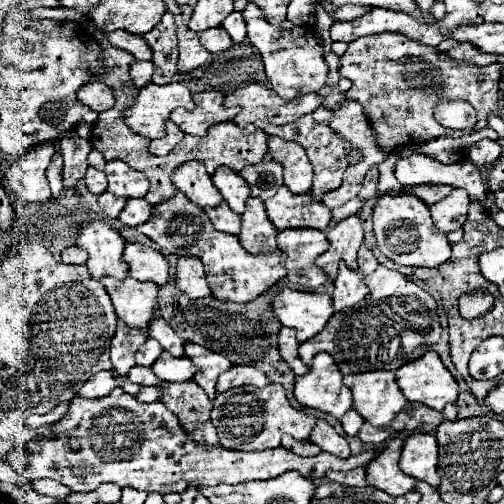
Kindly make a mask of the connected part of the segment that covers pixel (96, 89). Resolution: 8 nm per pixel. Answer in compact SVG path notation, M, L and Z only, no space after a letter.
M91 82L91 84L85 84L79 92L77 92L77 98L87 104L89 108L93 108L95 112L101 113L103 110L109 110L115 106L115 96L113 96L113 90L103 84L103 82Z

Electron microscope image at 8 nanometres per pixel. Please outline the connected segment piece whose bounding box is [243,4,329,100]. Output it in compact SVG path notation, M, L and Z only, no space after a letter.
M247 4L247 8L243 10L243 18L247 24L247 40L259 50L265 64L267 80L281 98L293 100L297 96L319 92L323 88L329 74L329 66L323 58L323 48L319 46L315 36L311 36L311 32L289 20L273 26L265 20L261 8L257 8L255 4Z

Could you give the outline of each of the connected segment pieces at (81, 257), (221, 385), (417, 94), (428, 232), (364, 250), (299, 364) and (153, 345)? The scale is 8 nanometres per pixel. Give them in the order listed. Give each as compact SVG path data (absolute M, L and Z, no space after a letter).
M69 246L63 250L61 254L61 260L63 264L79 264L79 266L85 266L87 264L87 252L79 246Z
M243 364L243 366L231 366L227 372L223 372L217 380L217 392L235 388L235 386L247 386L253 384L257 388L263 388L269 384L269 378L265 378L265 372L261 372L253 364Z
M381 32L377 36L363 36L361 40L353 40L349 44L347 52L341 56L339 72L341 72L341 76L345 76L353 82L353 88L349 88L345 92L345 96L347 96L347 100L353 100L363 106L369 128L373 130L373 136L377 138L379 148L385 152L395 152L405 146L417 146L417 144L423 144L423 142L439 138L439 136L459 136L459 130L443 128L435 120L433 110L441 100L465 100L471 106L475 106L477 130L487 126L487 118L491 114L501 114L501 108L499 108L501 64L499 62L489 64L489 66L461 64L461 62L449 58L445 52L439 52L425 44L417 44L417 40L409 40L407 36L395 34L395 32Z
M387 192L377 196L373 208L373 232L379 250L403 266L439 266L451 258L451 244L443 232L439 232L431 220L429 206L409 192Z
M361 246L361 250L357 254L357 262L358 270L361 274L369 274L369 272L373 272L379 266L379 262L375 260L375 256L371 254L371 250L367 246Z
M281 328L281 332L279 332L279 352L281 352L283 360L293 368L293 372L297 376L301 376L301 374L307 372L309 366L303 364L303 360L299 358L297 350L299 350L299 342L295 338L293 328Z
M149 338L135 354L135 360L137 360L137 366L145 366L145 368L151 368L153 362L157 360L157 356L163 352L161 344L157 344L157 340Z

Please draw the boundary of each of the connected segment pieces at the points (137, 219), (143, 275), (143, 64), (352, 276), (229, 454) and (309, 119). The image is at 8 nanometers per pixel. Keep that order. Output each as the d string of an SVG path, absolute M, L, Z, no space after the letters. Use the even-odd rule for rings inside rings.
M133 198L133 200L127 200L119 220L127 226L137 226L137 224L143 224L145 220L149 220L151 210L153 210L151 202L147 202L145 198Z
M127 244L123 252L123 260L129 264L129 276L139 282L155 282L165 286L171 280L169 260L143 244Z
M137 60L131 64L131 78L135 86L147 86L151 82L151 74L153 74L153 62Z
M339 264L339 274L335 280L333 306L335 310L349 308L367 296L367 286L363 284L363 276L357 270L347 268L347 264Z
M113 388L113 392L109 396L97 398L97 400L87 400L87 398L75 396L69 402L67 414L59 422L51 424L49 428L53 428L53 432L55 432L53 438L35 438L33 442L27 442L23 450L11 450L7 460L13 466L13 470L17 474L25 476L27 480L45 478L57 480L57 482L69 486L73 492L91 492L103 482L113 482L113 484L119 484L121 488L131 486L131 488L137 488L143 492L161 492L161 494L179 492L179 494L183 494L185 488L189 488L189 486L199 488L199 486L217 486L217 484L239 484L239 482L249 482L249 480L269 480L287 470L297 470L301 476L313 480L313 478L323 478L329 470L353 470L357 466L367 466L381 450L381 448L377 448L377 450L353 454L353 456L341 460L339 456L333 456L329 452L321 452L319 456L313 456L313 458L301 458L283 446L259 450L259 452L237 452L237 450L227 450L227 448L199 446L193 440L189 440L189 436L185 436L185 432L179 424L179 418L173 412L169 412L169 408L165 408L165 404L161 404L161 400L143 404L143 402L137 402L135 396L129 396L127 392L123 392L121 388ZM73 440L79 442L79 450L73 450L69 446Z
M307 114L291 123L290 126L289 124L281 126L281 138L297 140L305 148L305 152L307 152L311 164L313 164L313 170L315 170L313 188L311 188L311 194L313 194L315 200L321 200L321 194L325 194L325 192L329 192L329 190L333 190L333 188L337 188L341 184L343 172L349 166L347 150L345 150L343 140L339 138L339 134L333 132L327 124L317 124L312 115Z

